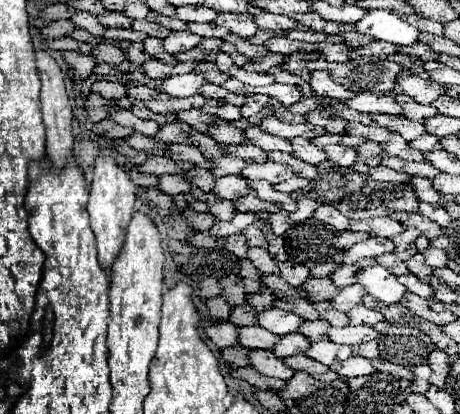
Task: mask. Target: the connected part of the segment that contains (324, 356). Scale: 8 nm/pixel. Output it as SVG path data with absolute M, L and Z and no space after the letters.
M320 340L320 342L314 342L310 346L310 350L306 352L306 356L314 358L314 360L320 360L322 364L336 364L340 360L346 360L352 356L352 348L350 346L340 346L340 344L334 344L334 342L328 342L328 340Z

